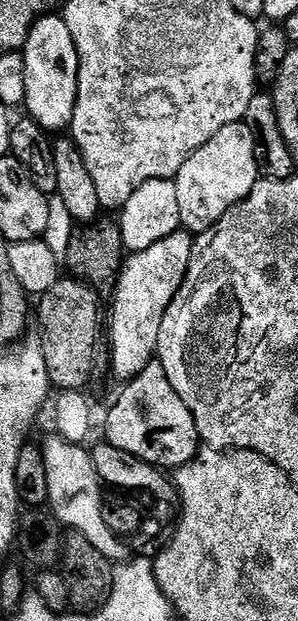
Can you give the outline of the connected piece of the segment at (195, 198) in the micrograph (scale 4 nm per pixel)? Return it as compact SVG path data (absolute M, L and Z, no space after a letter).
M243 120L226 124L222 132L210 136L210 140L206 140L206 144L202 144L202 148L198 148L198 152L194 152L194 156L190 156L190 160L186 160L186 164L182 164L182 168L176 173L174 181L178 188L178 216L181 227L193 236L205 234L210 227L218 224L218 220L222 220L222 216L226 216L226 212L230 212L230 208L244 202L260 179L258 160L254 156L252 130L246 128Z

